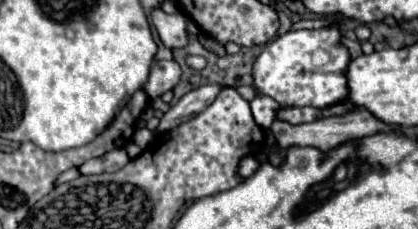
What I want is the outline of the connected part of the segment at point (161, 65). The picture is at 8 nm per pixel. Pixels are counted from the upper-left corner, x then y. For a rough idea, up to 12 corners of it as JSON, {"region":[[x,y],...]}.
{"region":[[154,60],[144,92],[150,100],[180,80],[174,60]]}

